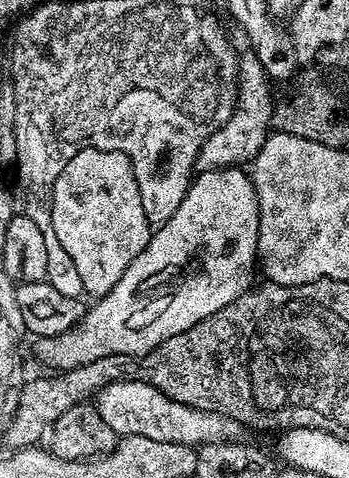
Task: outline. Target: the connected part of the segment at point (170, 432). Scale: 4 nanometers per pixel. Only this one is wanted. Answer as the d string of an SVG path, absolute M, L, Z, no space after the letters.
M140 380L110 382L98 393L97 407L104 422L120 437L137 435L163 443L202 446L208 442L236 441L243 434L243 427L235 419L191 409Z

